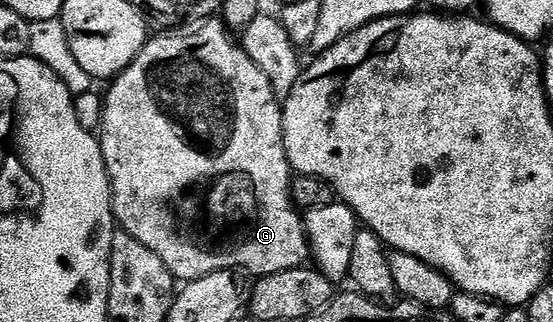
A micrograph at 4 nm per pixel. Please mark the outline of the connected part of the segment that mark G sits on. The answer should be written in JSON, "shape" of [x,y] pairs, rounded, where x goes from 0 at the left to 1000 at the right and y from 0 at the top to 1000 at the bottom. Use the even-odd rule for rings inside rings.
{"shape":[[[376,56],[367,68],[356,71],[349,87],[354,87],[349,99],[333,99],[340,93],[318,93],[309,106],[289,106],[297,112],[277,109],[268,134],[262,137],[259,155],[255,155],[242,180],[242,193],[235,193],[235,205],[228,205],[228,217],[221,217],[215,236],[208,239],[208,245],[193,264],[193,273],[197,273],[195,289],[188,298],[188,351],[181,360],[181,410],[177,407],[177,432],[181,438],[181,466],[184,472],[184,491],[188,494],[188,512],[195,531],[195,562],[203,581],[203,668],[208,693],[215,699],[222,717],[235,724],[242,739],[250,739],[250,752],[257,752],[257,764],[271,764],[271,776],[278,776],[278,789],[286,789],[286,801],[293,801],[293,814],[300,814],[300,826],[311,842],[313,860],[325,876],[356,870],[367,857],[378,857],[389,845],[403,845],[407,839],[439,839],[443,848],[458,845],[458,860],[468,863],[474,857],[486,857],[488,851],[515,845],[517,839],[532,839],[533,832],[555,823],[561,807],[557,730],[550,711],[548,668],[544,668],[535,637],[528,627],[526,581],[532,525],[528,512],[521,506],[521,481],[514,463],[514,354],[508,314],[492,276],[490,255],[485,248],[481,230],[459,199],[452,171],[445,168],[445,155],[429,134],[421,102],[407,87],[403,59]]]}

